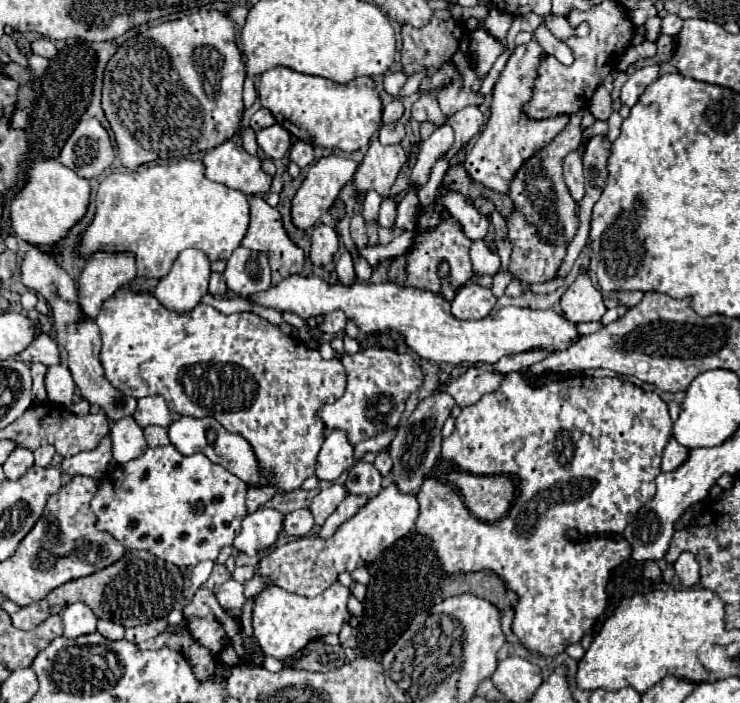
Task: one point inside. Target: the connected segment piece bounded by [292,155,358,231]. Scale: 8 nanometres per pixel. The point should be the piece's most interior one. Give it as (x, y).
(325, 179)

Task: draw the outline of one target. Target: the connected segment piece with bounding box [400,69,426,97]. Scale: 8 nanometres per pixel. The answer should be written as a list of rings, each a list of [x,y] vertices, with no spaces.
[[[420,69],[420,71],[414,73],[412,77],[408,77],[408,81],[406,81],[406,85],[402,87],[400,95],[404,97],[404,95],[412,95],[412,93],[416,93],[418,87],[420,87],[420,81],[422,81],[424,77],[426,77],[426,69]]]

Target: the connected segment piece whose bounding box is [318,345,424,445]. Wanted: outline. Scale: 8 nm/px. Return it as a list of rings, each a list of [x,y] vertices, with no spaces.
[[[368,347],[354,355],[342,353],[340,361],[348,373],[348,383],[344,395],[324,405],[318,417],[328,429],[340,429],[346,433],[352,445],[376,437],[388,429],[394,429],[404,413],[406,399],[424,383],[424,373],[410,353],[398,353],[384,347]]]

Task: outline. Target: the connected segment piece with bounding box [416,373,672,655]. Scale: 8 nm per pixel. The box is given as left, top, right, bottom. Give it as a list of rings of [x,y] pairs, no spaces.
[[[510,373],[496,391],[462,409],[456,419],[454,433],[442,443],[442,459],[448,459],[462,471],[474,475],[518,475],[518,497],[512,503],[510,513],[496,523],[478,521],[452,485],[430,477],[418,491],[420,517],[416,521],[416,531],[432,539],[446,573],[468,573],[482,569],[492,569],[498,573],[520,597],[514,607],[514,635],[518,635],[522,645],[530,651],[558,655],[592,631],[596,619],[604,613],[608,603],[606,587],[612,569],[626,561],[632,553],[626,539],[614,541],[610,537],[594,537],[574,543],[562,537],[562,533],[568,529],[578,529],[582,535],[622,533],[634,513],[656,493],[655,479],[660,474],[662,451],[670,435],[672,421],[668,405],[654,391],[644,391],[630,381],[618,377],[596,379],[578,375],[574,379],[552,381],[540,389],[534,389],[522,379],[520,373]]]

